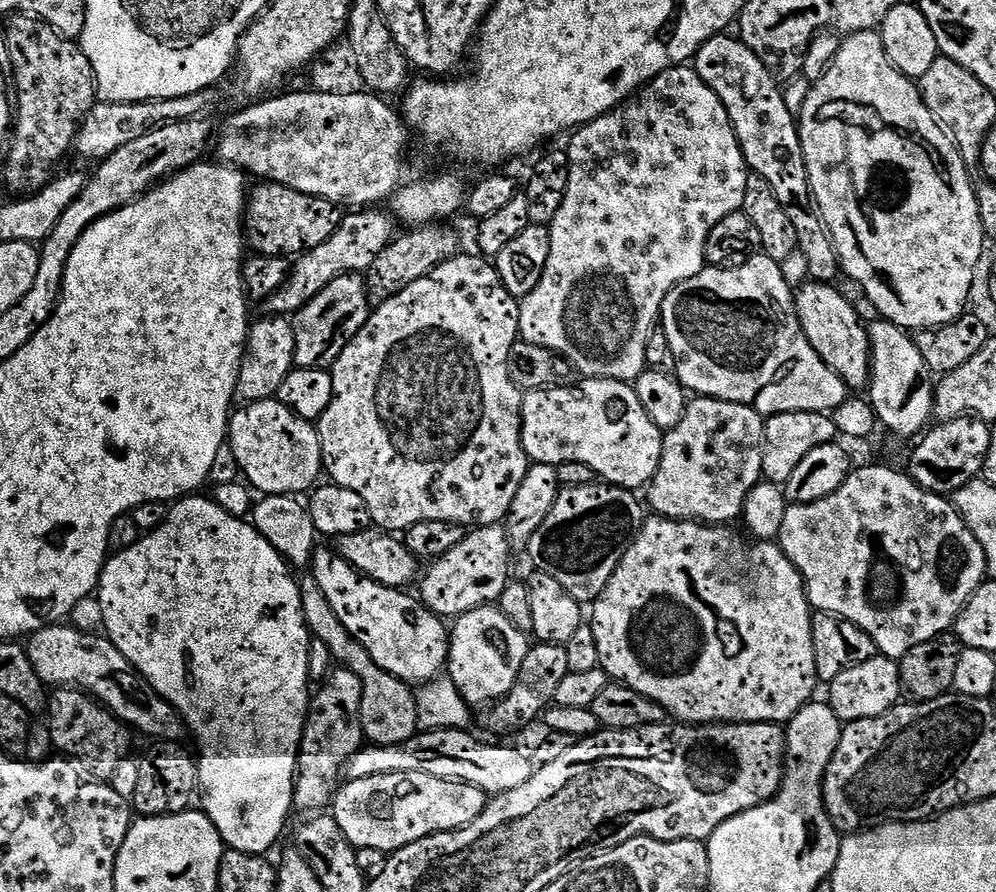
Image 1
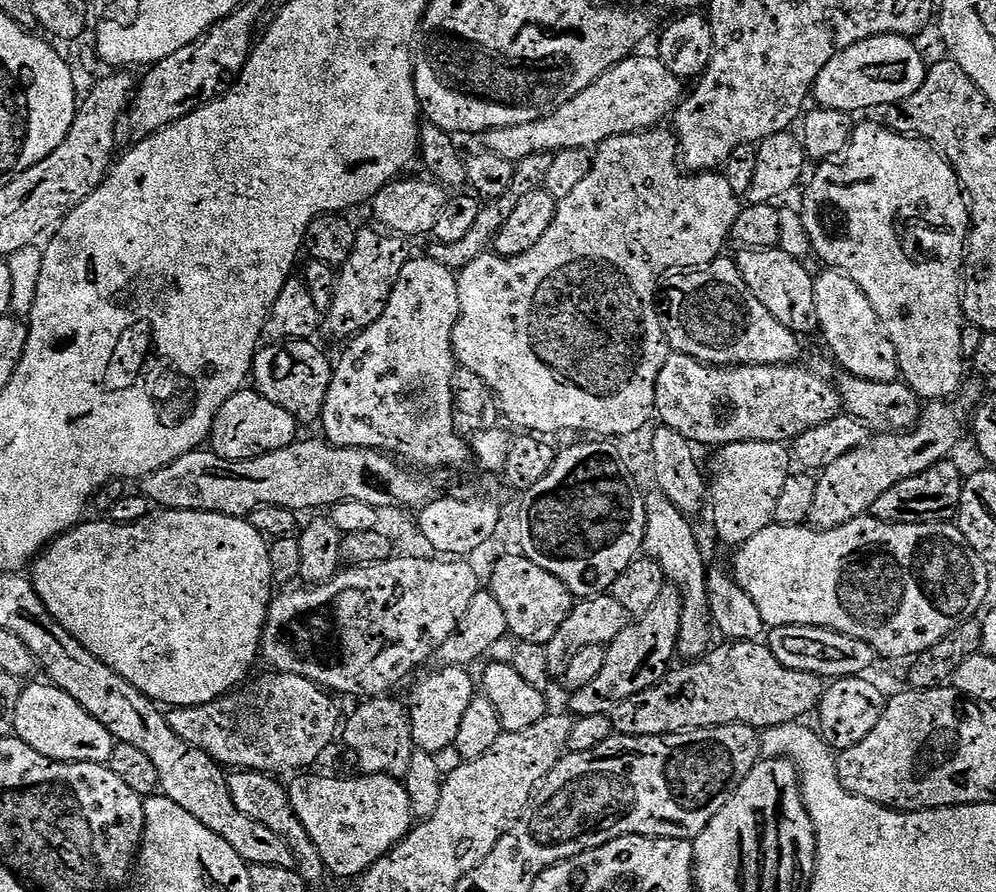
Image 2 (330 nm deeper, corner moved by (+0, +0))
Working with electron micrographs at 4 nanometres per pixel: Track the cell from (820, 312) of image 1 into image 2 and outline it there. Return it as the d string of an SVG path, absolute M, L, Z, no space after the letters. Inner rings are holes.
M777 246L774 248L740 248L735 253L734 259L746 286L786 326L791 332L795 332L801 338L819 333L820 319L818 318L818 306L814 302L814 286L816 281L813 273L808 273L803 268L804 264L799 259L791 257Z

